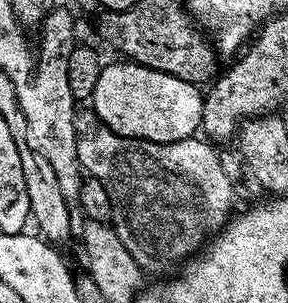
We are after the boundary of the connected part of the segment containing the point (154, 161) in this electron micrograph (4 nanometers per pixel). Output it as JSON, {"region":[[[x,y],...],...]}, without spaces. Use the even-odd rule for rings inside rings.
{"region":[[[99,122],[93,125],[93,128],[81,127],[76,134],[80,167],[106,186],[106,194],[110,194],[114,209],[110,223],[118,238],[122,238],[122,246],[130,250],[145,273],[164,272],[171,264],[179,265],[228,223],[234,212],[234,189],[222,170],[219,151],[215,147],[212,149],[213,145],[207,139],[189,138],[155,144],[149,140],[135,140],[133,136],[119,136]]]}

